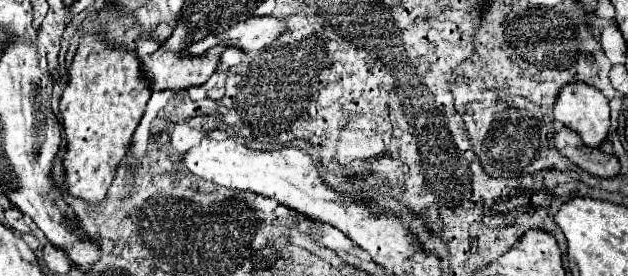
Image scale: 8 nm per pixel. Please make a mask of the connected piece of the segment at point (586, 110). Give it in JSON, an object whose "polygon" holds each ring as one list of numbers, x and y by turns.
{"polygon":[[571,81,557,95,553,115,565,127,577,131,585,145,599,147,609,131,607,97,583,81]]}

